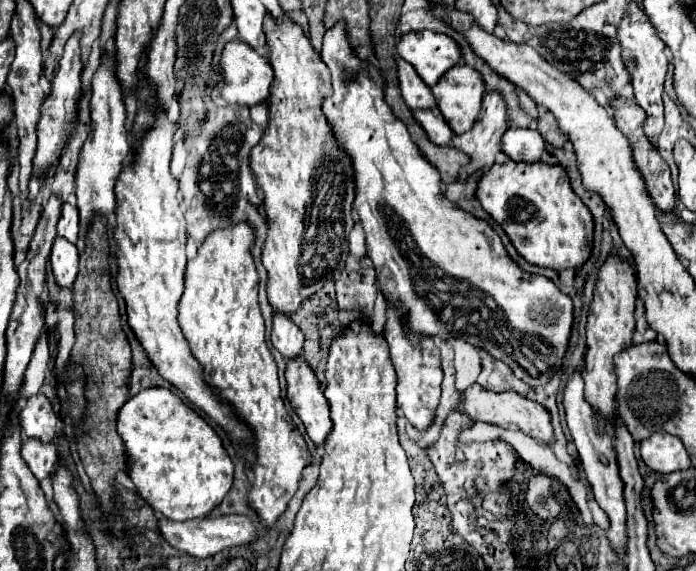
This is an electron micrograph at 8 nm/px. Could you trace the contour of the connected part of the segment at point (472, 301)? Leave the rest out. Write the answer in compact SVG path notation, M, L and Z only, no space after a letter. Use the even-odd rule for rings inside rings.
M336 25L336 29L326 31L324 35L324 45L320 51L322 61L330 67L332 71L332 97L326 97L322 101L322 111L328 117L340 145L344 145L344 151L352 157L354 169L356 169L356 209L366 233L366 255L374 261L376 267L376 275L378 275L378 283L380 283L380 291L384 293L386 301L404 301L404 305L410 309L406 315L406 327L408 327L408 337L412 343L418 343L420 337L440 337L440 339L464 339L468 343L472 343L478 349L488 351L492 357L504 361L518 379L522 379L526 385L530 385L532 389L538 385L546 385L548 379L560 369L566 347L568 347L568 339L570 339L570 329L572 329L572 319L574 319L574 307L572 307L572 299L568 295L564 295L550 279L542 277L542 275L528 275L524 273L520 267L514 265L514 261L508 257L508 253L502 247L500 237L490 229L490 225L486 221L480 221L476 217L472 217L470 213L458 209L444 193L442 193L442 181L440 181L440 173L436 173L436 169L432 169L432 165L428 165L428 161L424 161L424 157L420 157L420 151L416 149L414 141L410 139L408 129L404 127L404 123L400 123L400 119L392 117L392 111L388 109L386 101L384 101L384 81L378 73L378 69L374 69L370 63L360 61L350 45L346 43L348 37L344 37L344 25Z

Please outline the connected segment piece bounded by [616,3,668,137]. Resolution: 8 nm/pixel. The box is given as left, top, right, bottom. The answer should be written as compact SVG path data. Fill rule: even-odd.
M636 3L628 5L628 11L624 13L624 17L620 19L616 29L618 29L618 43L620 43L620 49L622 49L620 57L622 57L626 71L632 77L634 97L646 113L644 131L646 131L648 137L660 135L660 131L664 127L662 93L664 93L664 77L666 77L666 65L668 65L666 55L664 55L666 45L660 41L660 37L656 35L656 29L648 23L648 17L644 15L644 11Z

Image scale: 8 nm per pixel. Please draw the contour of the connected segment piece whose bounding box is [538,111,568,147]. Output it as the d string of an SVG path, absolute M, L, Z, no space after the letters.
M548 111L540 113L540 117L538 117L538 131L544 137L544 141L548 145L552 145L552 147L562 147L568 141L568 137L558 129L556 119Z

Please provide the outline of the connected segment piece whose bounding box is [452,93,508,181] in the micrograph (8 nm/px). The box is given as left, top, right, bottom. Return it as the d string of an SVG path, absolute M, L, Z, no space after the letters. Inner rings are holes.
M488 93L474 127L452 137L452 147L470 157L470 163L458 173L458 181L466 181L474 171L494 165L494 157L500 151L500 137L506 129L504 99L498 93Z

